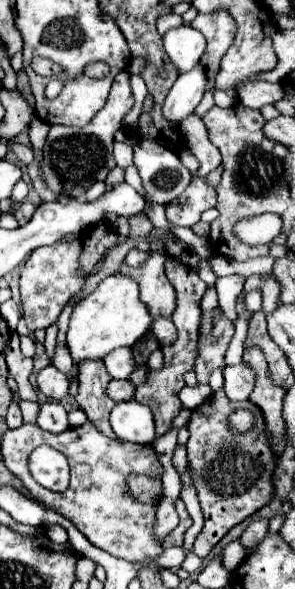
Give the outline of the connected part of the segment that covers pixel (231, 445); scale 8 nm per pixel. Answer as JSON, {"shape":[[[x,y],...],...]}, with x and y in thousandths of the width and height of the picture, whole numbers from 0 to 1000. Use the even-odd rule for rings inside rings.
{"shape":[[[753,660],[712,671],[698,684],[651,698],[637,728],[644,728],[644,745],[631,752],[637,783],[651,793],[658,823],[692,871],[692,895],[664,908],[658,939],[692,949],[793,891],[820,888],[834,878],[861,874],[875,864],[922,851],[929,844],[922,810],[936,796],[936,776],[908,756],[902,718],[881,694],[854,688],[854,681],[786,684],[780,677],[766,677]],[[793,694],[861,698],[868,722],[847,735],[786,739],[780,732],[766,732],[766,711]]]}

